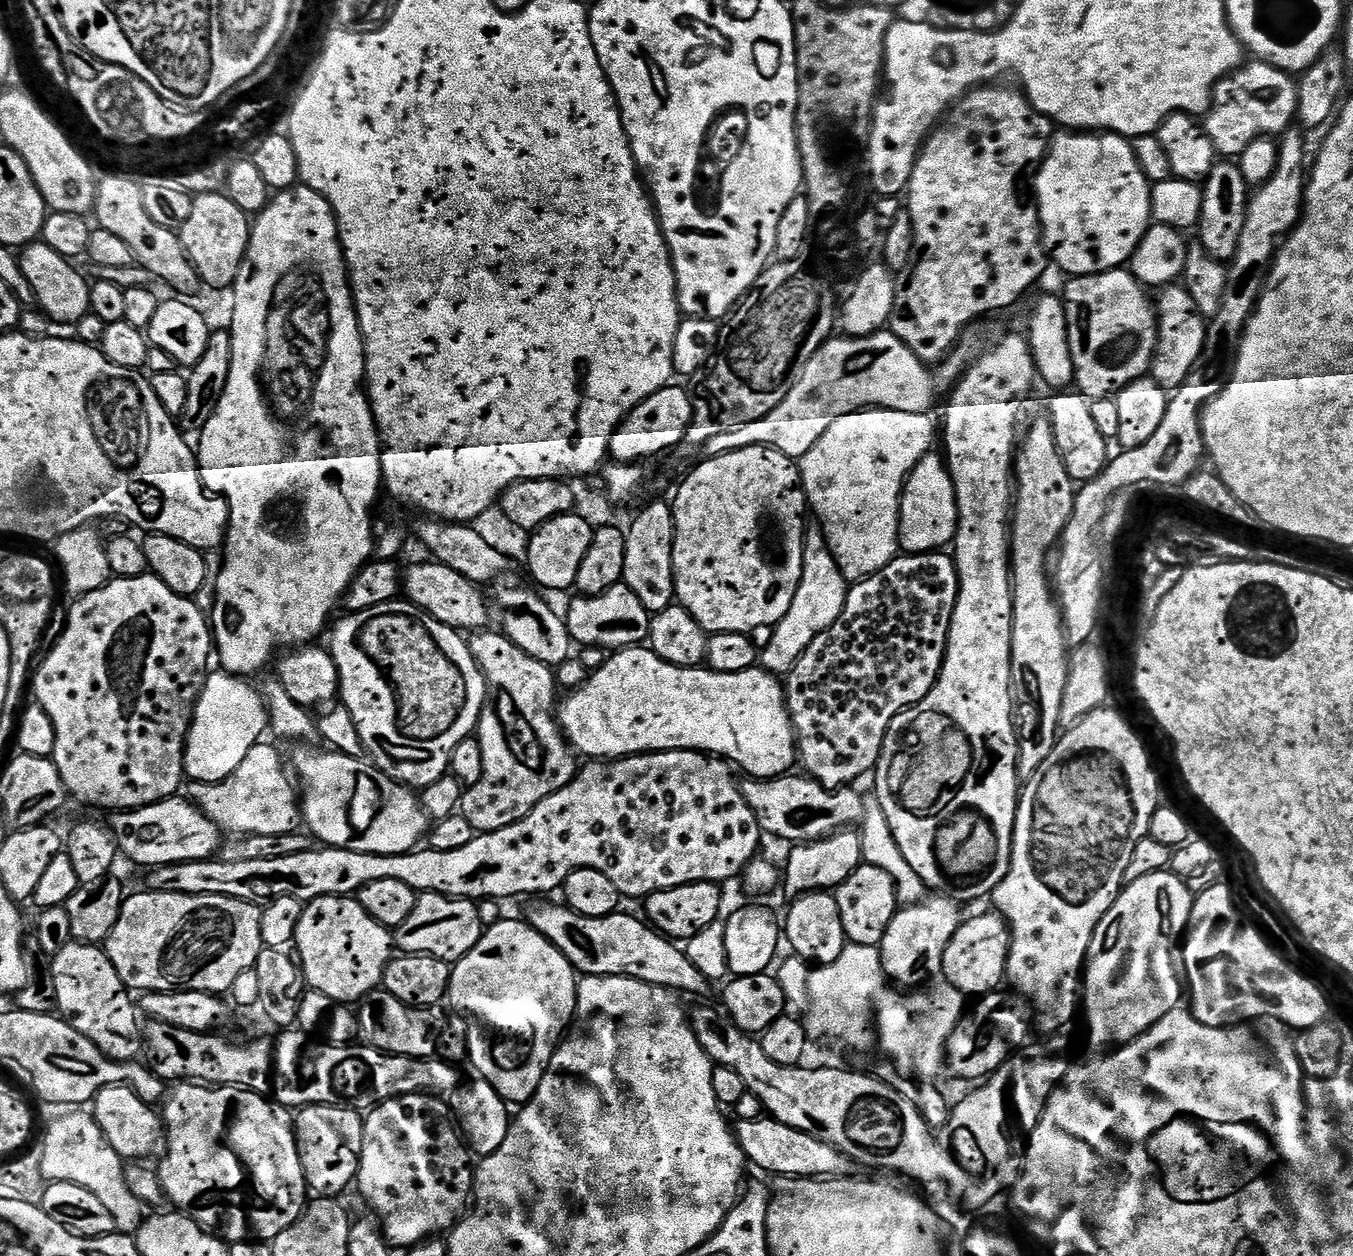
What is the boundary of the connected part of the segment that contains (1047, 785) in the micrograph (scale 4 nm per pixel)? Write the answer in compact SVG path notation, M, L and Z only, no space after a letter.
M1105 706L1102 708L1096 708L1090 714L1086 714L1078 723L1071 725L1057 740L1054 750L1050 750L1050 758L1046 758L1046 762L1042 762L1042 766L1038 766L1036 773L1031 776L1030 779L1023 785L1020 793L1020 803L1016 806L1016 825L1014 826L1014 838L1012 839L1012 865L1010 870L1006 874L1006 878L1002 878L1002 882L998 882L998 886L993 890L990 900L994 902L995 911L999 915L1003 916L1004 920L1008 923L1008 933L1012 935L1012 941L1010 942L1010 950L1008 951L1008 970L1006 973L1006 980L1009 985L1019 995L1023 996L1028 1001L1028 1007L1034 1013L1034 1028L1040 1032L1040 1034L1060 1034L1065 1031L1064 1027L1071 1022L1072 1019L1077 1019L1078 1013L1082 1008L1082 981L1084 979L1084 965L1088 962L1088 951L1090 950L1090 942L1094 938L1094 930L1098 930L1098 922L1102 922L1102 918L1106 918L1106 914L1110 910L1110 906L1114 906L1114 902L1119 898L1122 889L1125 887L1124 875L1126 874L1126 866L1130 863L1130 858L1134 855L1134 846L1138 846L1138 842L1142 842L1142 838L1148 835L1150 830L1150 818L1154 818L1157 808L1161 807L1162 800L1160 800L1160 780L1156 777L1156 772L1152 769L1152 760L1148 757L1148 748L1140 741L1140 736L1134 729L1128 725L1128 720L1120 712L1115 712L1111 706Z

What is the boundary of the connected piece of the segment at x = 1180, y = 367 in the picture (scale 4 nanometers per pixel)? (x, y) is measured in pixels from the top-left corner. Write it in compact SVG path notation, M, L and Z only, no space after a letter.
M1169 286L1163 289L1155 297L1154 303L1158 342L1150 376L1165 390L1175 390L1178 386L1182 386L1182 382L1186 382L1186 374L1194 370L1194 362L1198 362L1198 354L1202 354L1202 346L1206 342L1208 326L1198 306L1194 306L1194 298L1190 298L1190 294L1182 286Z

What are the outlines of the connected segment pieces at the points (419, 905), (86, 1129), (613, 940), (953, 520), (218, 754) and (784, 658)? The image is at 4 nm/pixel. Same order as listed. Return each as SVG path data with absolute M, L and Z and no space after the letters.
M425 892L417 895L414 910L410 910L410 918L406 918L406 922L395 929L394 944L401 953L426 954L439 960L455 962L480 941L481 935L482 925L473 901Z
M72 1110L70 1114L58 1117L52 1121L44 1136L44 1163L42 1174L45 1181L56 1183L58 1181L74 1182L82 1185L92 1194L101 1198L101 1203L114 1217L116 1232L119 1235L134 1236L141 1228L141 1222L146 1218L146 1210L141 1200L137 1198L126 1182L125 1163L114 1150L107 1136L103 1134L95 1117L84 1110Z
M536 898L528 908L526 922L538 934L542 934L550 943L569 960L581 977L586 976L625 976L626 978L638 978L647 984L671 988L677 994L688 996L704 996L708 992L709 973L702 971L688 957L685 949L677 941L667 937L662 932L657 932L647 919L639 915L627 916L624 910L617 910L609 916L602 918L586 918L578 914L574 909L563 903L551 904L551 899Z
M943 455L923 456L904 483L904 493L900 499L901 549L908 554L947 549L956 539L957 522L958 506L954 482L950 478Z
M223 670L209 675L196 703L196 713L188 731L188 741L184 743L184 775L189 781L198 784L217 784L242 762L254 745L261 743L260 736L269 731L269 712L265 698L257 689L251 688L247 679L232 676Z
M819 526L809 527L804 534L804 549L802 550L802 582L798 582L798 594L794 594L794 602L790 602L790 610L786 610L786 618L782 618L771 629L772 637L768 645L758 652L758 664L766 672L787 674L802 658L806 646L818 638L842 614L846 606L846 598L850 581L838 570L838 562L834 562L834 554L830 554L830 546L826 546L824 531Z

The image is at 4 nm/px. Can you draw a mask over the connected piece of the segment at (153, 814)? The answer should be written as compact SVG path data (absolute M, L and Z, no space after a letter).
M175 796L170 799L164 799L162 802L151 804L148 807L140 807L136 809L122 810L115 813L112 820L109 819L109 827L112 833L115 834L117 847L119 851L124 853L136 864L146 866L145 868L160 867L162 865L181 864L183 861L200 861L211 859L218 851L222 843L222 830L217 826L212 819L210 819L197 805L187 797Z

